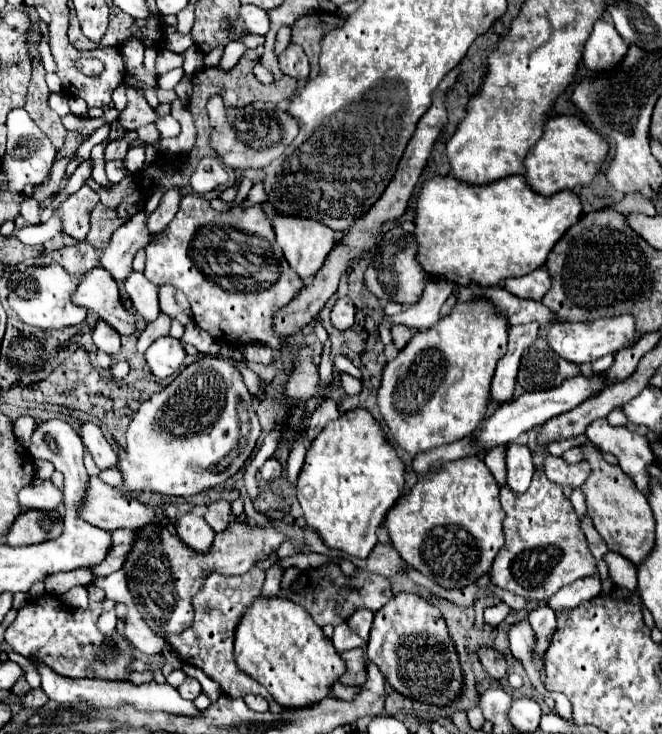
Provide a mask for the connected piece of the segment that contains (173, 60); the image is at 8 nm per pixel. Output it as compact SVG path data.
M166 49L158 52L158 58L156 58L156 74L158 74L158 76L162 76L162 74L166 74L168 70L178 68L178 66L182 66L182 56L178 56L178 54L174 54L174 52L168 52Z

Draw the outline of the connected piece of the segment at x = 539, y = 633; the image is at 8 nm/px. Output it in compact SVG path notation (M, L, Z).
M548 604L536 606L528 612L528 622L530 622L530 626L534 630L534 636L536 636L536 648L534 650L538 654L544 654L546 648L550 646L550 640L552 640L554 628L556 628L554 610Z

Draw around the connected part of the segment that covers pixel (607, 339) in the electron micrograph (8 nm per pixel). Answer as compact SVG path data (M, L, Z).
M622 314L614 318L596 318L594 322L556 322L548 328L546 340L558 356L574 364L586 364L634 344L636 322L632 314Z

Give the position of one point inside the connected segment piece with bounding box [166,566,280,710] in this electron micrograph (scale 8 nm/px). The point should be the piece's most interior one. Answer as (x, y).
(207, 644)

